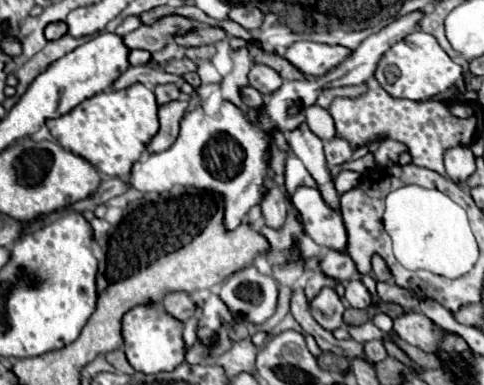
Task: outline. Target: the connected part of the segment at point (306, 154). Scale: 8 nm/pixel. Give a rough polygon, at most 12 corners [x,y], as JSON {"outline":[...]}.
{"outline":[[303,122],[289,146],[337,210],[339,194],[325,164],[323,140]]}

